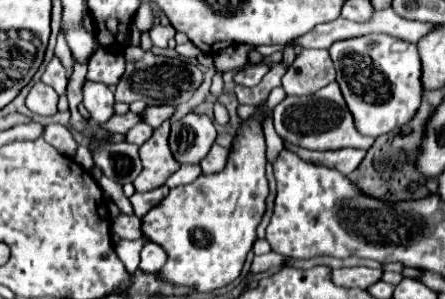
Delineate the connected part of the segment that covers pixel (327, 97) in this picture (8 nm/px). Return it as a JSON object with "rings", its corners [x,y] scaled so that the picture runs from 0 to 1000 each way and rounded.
{"rings":[[[757,274],[735,281],[730,294],[699,321],[640,321],[640,334],[631,334],[613,361],[613,421],[640,475],[694,502],[762,502],[762,495],[829,502],[834,482],[843,475],[838,462],[816,455],[798,435],[793,388],[775,355]]]}

